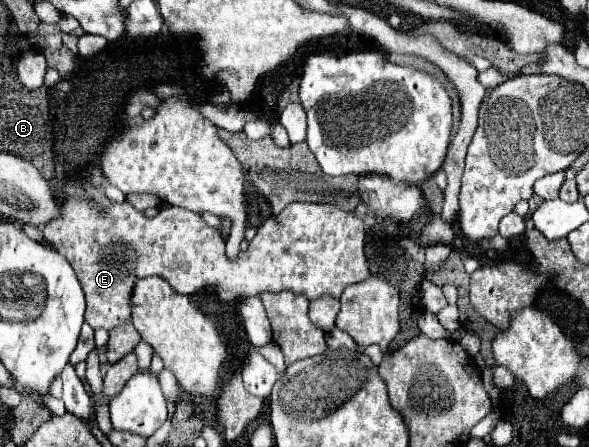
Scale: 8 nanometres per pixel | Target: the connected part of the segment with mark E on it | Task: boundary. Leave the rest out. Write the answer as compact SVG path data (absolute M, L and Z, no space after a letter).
M68 184L66 200L62 204L60 218L48 222L44 228L44 238L50 246L60 252L70 266L74 268L82 290L86 294L86 322L98 330L112 330L130 320L130 294L134 280L140 276L162 276L170 282L170 286L180 294L194 294L200 288L212 284L216 286L218 298L223 302L233 302L244 296L258 296L262 292L282 292L292 290L294 294L302 294L308 300L318 300L320 296L340 298L342 290L350 284L362 282L370 278L366 254L364 254L365 226L362 218L354 212L344 212L334 204L310 204L310 202L294 202L286 206L278 216L268 218L256 232L250 242L246 254L240 254L236 260L228 260L224 254L224 238L220 232L208 226L200 214L170 206L160 210L152 220L142 212L134 210L128 202L116 204L110 202L98 188L92 186L76 186Z

